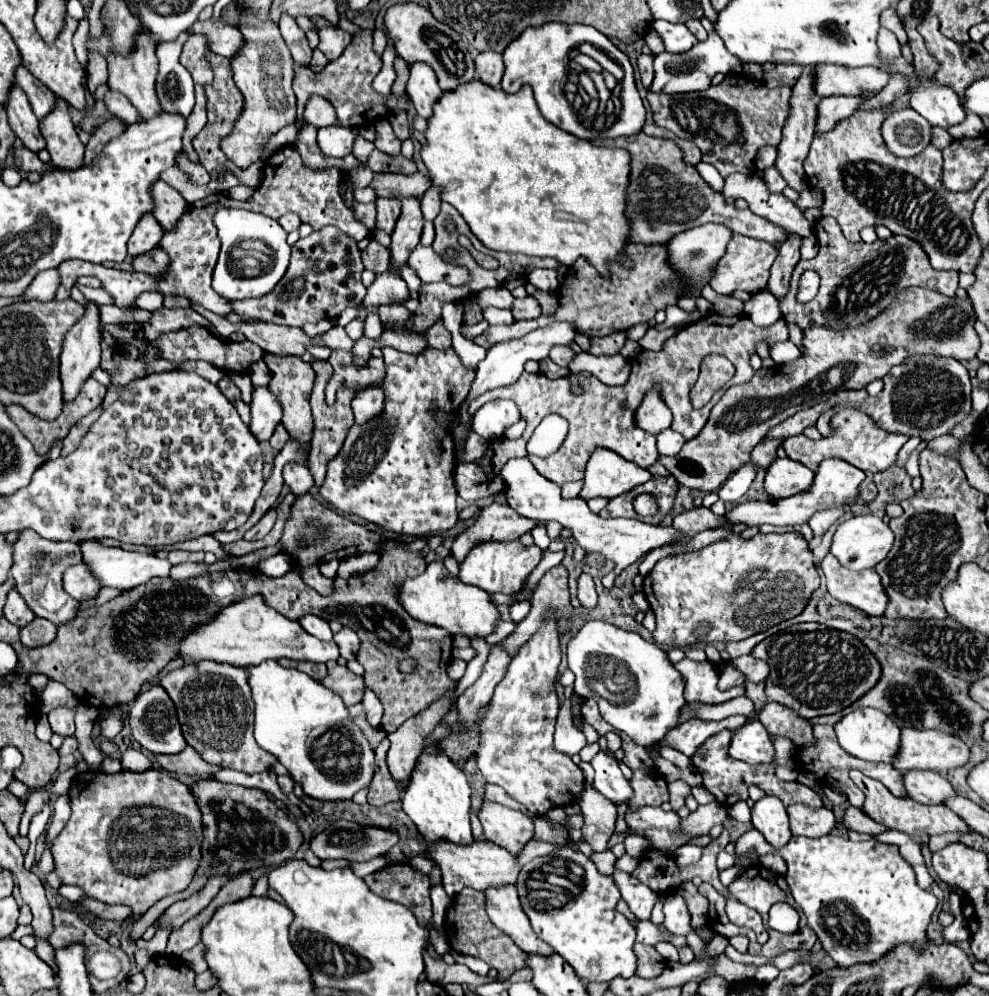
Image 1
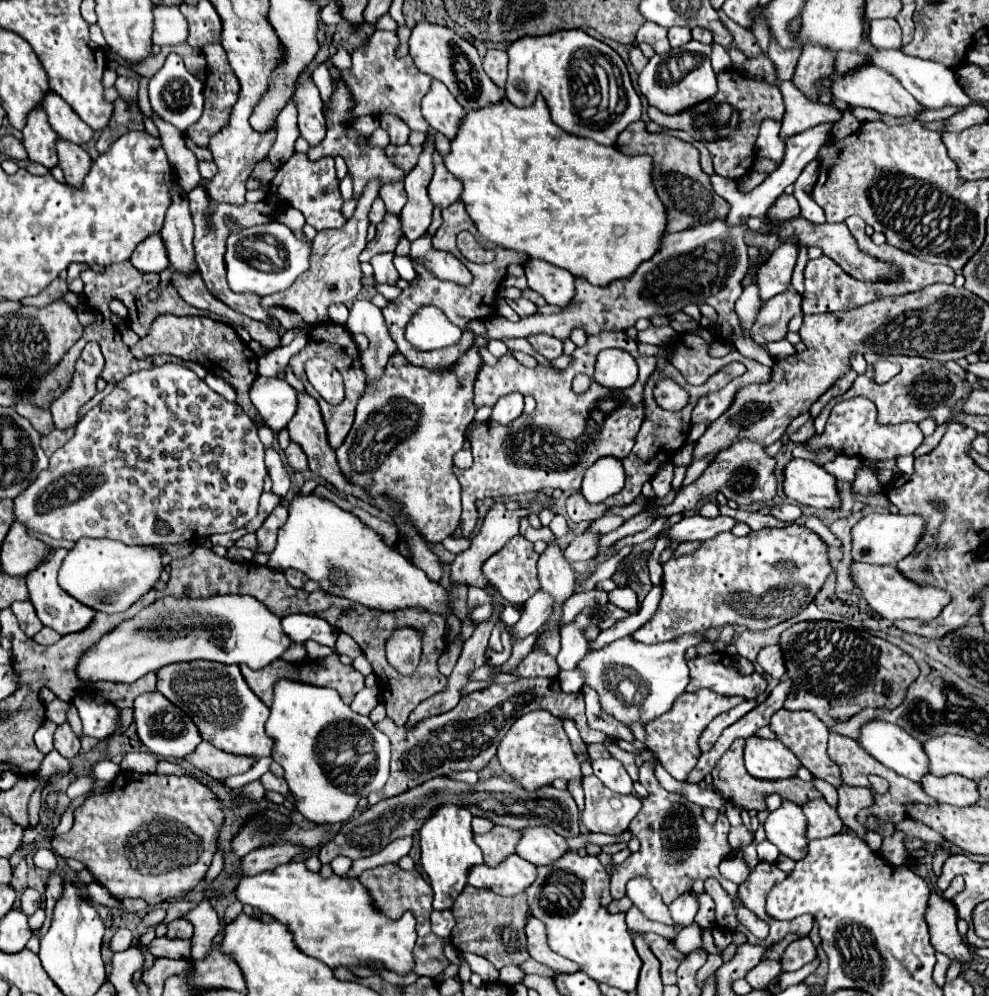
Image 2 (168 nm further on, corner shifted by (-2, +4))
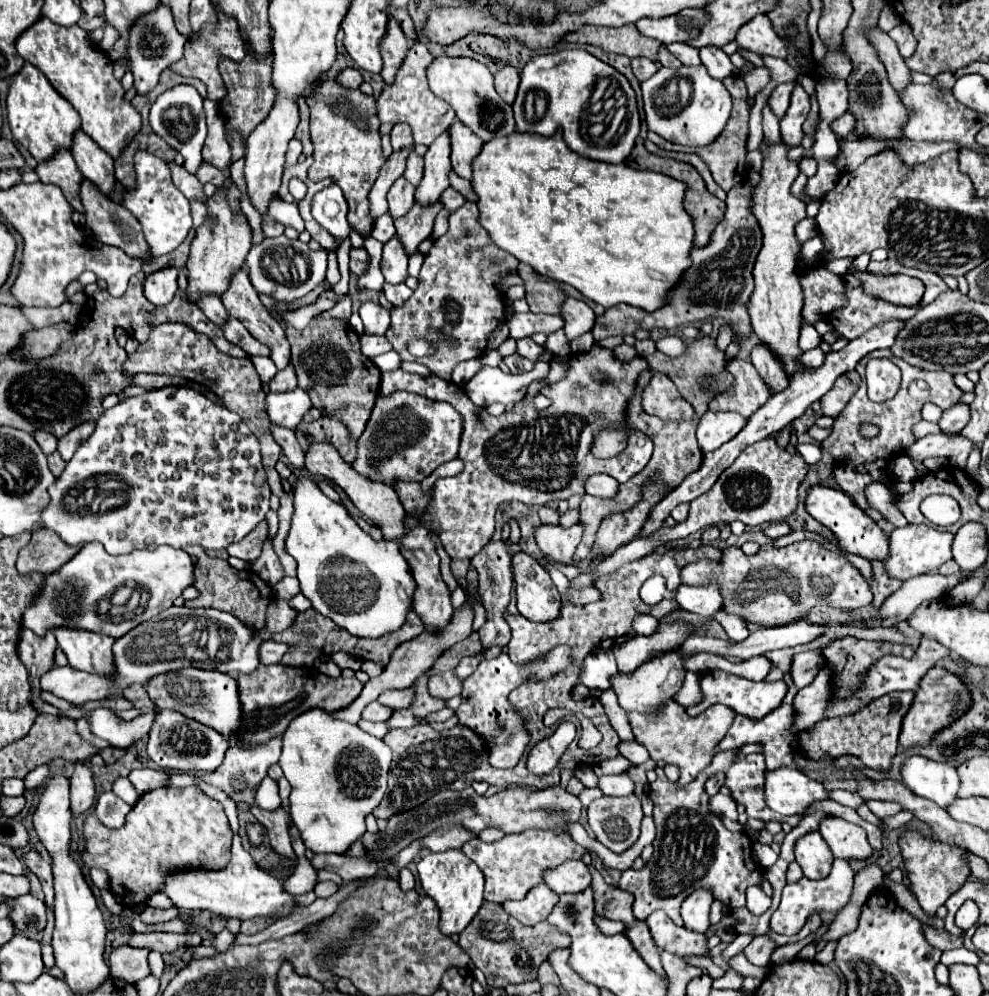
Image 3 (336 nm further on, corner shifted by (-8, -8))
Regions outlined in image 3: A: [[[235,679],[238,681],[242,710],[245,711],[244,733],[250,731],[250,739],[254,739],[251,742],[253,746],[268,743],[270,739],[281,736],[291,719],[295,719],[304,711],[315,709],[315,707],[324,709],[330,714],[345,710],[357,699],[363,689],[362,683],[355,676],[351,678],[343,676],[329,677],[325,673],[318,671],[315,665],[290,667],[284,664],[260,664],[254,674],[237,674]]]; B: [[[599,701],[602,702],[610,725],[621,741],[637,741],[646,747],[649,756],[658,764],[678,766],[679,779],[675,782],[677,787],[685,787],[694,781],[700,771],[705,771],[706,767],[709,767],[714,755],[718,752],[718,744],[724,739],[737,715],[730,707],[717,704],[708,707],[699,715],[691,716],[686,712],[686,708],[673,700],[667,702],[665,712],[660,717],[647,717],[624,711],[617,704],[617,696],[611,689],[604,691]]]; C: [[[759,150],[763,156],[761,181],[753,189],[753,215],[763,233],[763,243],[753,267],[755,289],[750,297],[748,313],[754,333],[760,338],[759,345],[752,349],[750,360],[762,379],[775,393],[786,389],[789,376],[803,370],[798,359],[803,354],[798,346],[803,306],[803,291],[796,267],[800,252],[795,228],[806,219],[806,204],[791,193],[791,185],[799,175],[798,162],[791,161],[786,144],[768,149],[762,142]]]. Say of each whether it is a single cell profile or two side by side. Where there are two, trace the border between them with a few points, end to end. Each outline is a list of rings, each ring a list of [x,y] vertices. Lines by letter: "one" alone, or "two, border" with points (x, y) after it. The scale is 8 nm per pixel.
A: one
B: two, border (629, 713), (628, 720), (635, 740)
C: two, border (761, 343), (765, 342), (780, 357), (788, 376)

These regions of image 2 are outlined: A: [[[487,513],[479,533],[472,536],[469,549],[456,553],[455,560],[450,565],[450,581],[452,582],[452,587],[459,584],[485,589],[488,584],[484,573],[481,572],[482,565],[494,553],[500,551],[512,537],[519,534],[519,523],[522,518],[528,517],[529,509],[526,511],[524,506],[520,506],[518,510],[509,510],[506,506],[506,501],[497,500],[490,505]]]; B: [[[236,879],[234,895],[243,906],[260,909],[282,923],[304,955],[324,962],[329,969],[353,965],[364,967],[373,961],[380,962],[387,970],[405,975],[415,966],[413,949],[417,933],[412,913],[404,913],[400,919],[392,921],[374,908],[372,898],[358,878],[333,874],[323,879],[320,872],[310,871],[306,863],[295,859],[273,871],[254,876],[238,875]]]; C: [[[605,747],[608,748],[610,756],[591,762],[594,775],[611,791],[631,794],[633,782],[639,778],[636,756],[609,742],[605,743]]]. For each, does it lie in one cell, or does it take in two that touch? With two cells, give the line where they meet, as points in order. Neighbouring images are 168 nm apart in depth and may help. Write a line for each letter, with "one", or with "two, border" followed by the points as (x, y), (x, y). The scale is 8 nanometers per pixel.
A: one
B: one
C: two, border (610, 756), (613, 756), (623, 766), (633, 781)

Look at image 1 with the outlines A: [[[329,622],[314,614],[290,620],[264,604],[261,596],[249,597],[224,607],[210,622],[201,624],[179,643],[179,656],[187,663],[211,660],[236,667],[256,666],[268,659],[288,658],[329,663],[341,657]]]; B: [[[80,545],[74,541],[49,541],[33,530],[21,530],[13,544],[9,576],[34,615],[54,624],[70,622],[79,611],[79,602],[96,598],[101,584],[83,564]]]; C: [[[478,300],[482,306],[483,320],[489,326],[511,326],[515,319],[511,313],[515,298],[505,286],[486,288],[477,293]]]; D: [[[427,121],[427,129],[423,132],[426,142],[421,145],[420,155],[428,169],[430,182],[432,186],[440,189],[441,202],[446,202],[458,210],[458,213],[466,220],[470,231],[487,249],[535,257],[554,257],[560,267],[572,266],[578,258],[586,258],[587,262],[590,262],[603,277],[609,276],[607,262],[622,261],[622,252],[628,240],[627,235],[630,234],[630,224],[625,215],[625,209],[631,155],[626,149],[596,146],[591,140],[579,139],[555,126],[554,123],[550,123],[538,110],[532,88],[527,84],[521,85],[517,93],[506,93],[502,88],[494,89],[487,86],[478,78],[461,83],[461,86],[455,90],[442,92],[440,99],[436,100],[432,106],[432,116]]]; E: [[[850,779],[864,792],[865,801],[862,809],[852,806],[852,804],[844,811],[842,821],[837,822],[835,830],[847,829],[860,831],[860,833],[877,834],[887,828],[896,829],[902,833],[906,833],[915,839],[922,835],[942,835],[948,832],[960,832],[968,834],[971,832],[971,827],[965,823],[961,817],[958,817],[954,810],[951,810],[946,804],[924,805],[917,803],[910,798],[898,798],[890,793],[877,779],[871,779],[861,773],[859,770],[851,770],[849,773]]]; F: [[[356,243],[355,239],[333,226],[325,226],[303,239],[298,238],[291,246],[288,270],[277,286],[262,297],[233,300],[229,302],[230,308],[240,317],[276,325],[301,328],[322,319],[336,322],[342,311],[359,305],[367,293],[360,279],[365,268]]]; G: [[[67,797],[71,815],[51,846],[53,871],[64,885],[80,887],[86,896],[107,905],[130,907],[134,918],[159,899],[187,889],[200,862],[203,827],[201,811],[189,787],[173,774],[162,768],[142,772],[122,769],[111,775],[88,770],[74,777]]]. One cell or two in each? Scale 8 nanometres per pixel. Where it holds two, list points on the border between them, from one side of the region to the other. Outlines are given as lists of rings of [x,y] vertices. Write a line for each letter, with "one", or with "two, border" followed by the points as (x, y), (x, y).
A: two, border (298, 620), (297, 622), (314, 637), (321, 640), (332, 640)
B: two, border (82, 563), (75, 563), (62, 574), (62, 587), (78, 602)
C: two, border (482, 307), (484, 305), (491, 305), (510, 310)
D: one
E: two, border (860, 810), (863, 810), (887, 827)
F: one
G: one

